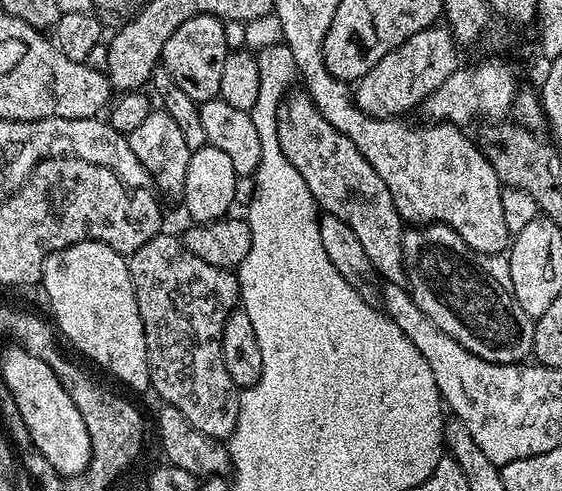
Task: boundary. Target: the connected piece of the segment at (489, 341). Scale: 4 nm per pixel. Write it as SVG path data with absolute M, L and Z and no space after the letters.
M420 225L410 227L402 234L402 258L406 264L410 297L444 331L452 335L472 355L497 365L516 365L525 362L534 352L535 318L524 315L524 307L512 291L510 263L505 256L496 253L477 253L456 231L447 225Z

